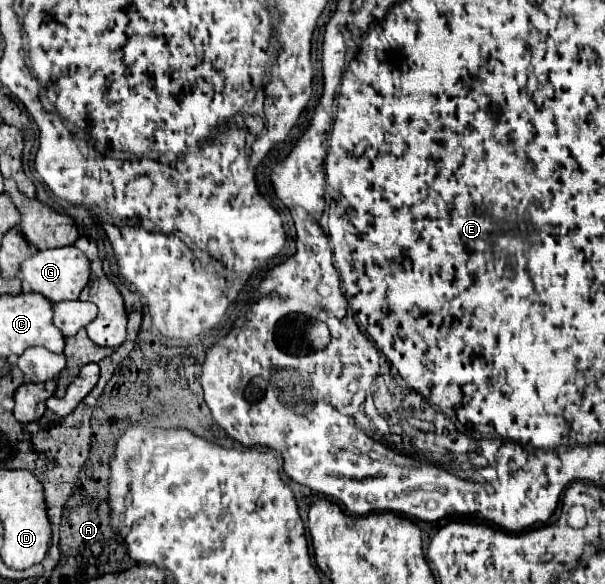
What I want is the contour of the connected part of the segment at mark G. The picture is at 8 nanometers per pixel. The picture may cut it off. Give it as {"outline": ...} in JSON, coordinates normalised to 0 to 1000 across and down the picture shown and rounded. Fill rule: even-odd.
{"outline":[[[124,421],[68,428],[68,432],[48,438],[41,449],[35,449],[35,455],[31,455],[31,476],[35,476],[38,490],[41,490],[41,497],[61,500],[61,503],[74,507],[84,517],[127,514],[134,493],[140,493],[140,486],[147,479],[147,445]]]}

